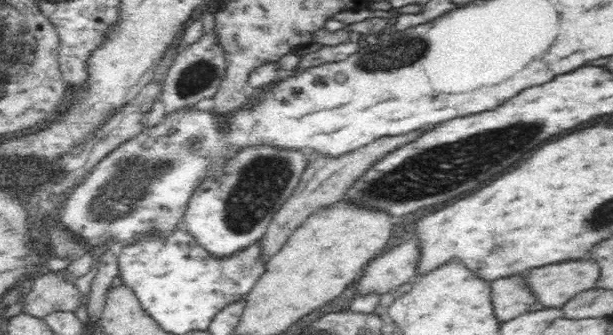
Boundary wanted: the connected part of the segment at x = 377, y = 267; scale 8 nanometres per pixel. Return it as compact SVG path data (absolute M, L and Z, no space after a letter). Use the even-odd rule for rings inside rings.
M413 239L382 252L366 265L359 277L357 293L394 293L399 285L412 282L417 257L417 243Z

